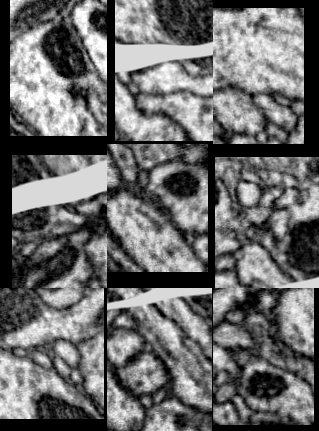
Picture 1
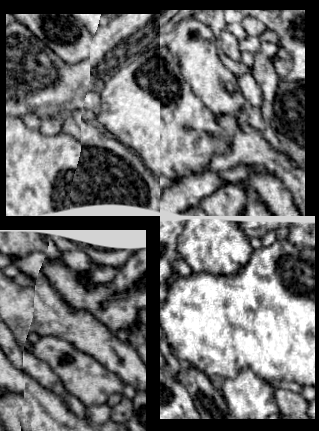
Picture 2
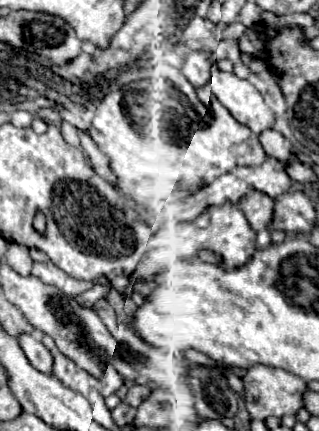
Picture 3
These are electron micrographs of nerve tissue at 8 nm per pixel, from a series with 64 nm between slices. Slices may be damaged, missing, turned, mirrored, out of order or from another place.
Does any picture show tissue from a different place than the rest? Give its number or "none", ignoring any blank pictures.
none

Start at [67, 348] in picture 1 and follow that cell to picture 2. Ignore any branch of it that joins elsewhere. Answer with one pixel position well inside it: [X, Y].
[91, 101]

